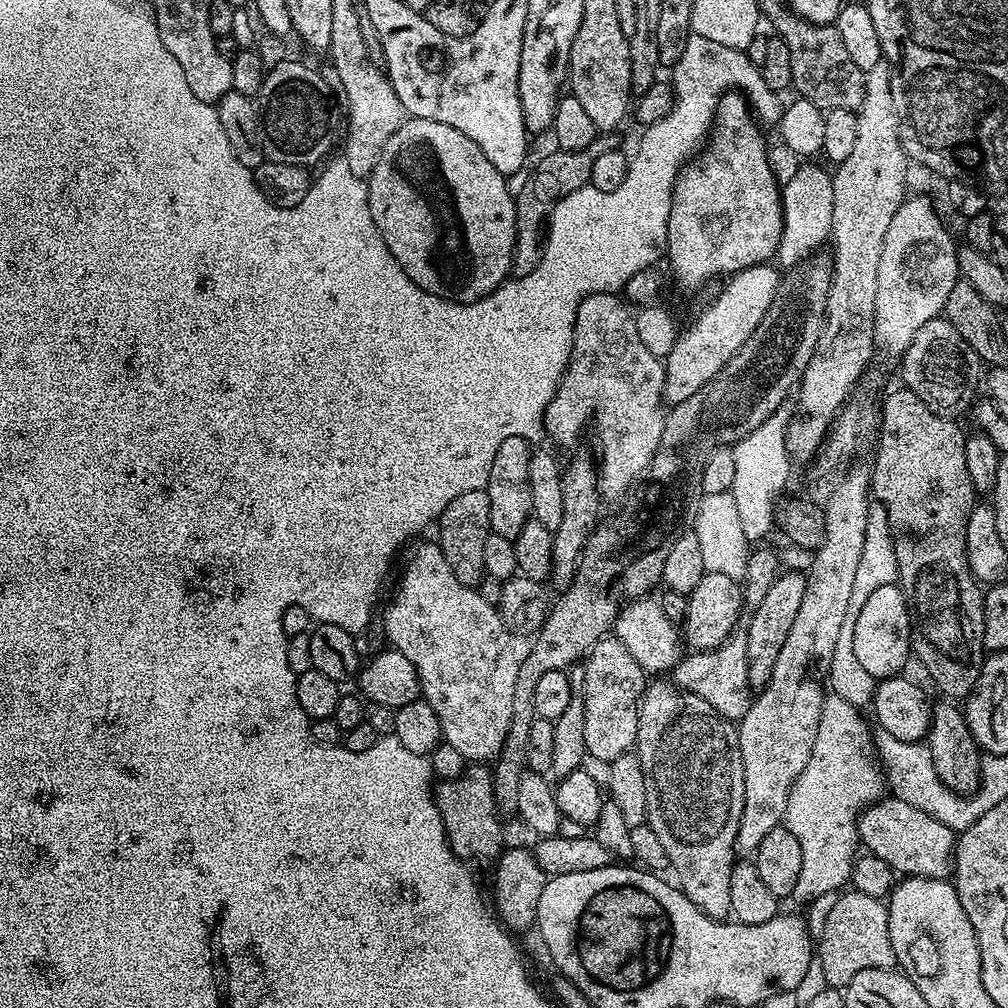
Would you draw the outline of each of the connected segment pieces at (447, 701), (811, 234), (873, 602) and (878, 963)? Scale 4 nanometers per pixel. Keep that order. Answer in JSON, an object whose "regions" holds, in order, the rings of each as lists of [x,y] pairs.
{"regions":[[[[439,543],[420,544],[412,552],[412,557],[408,560],[408,565],[404,568],[404,577],[400,580],[400,585],[396,588],[396,593],[392,596],[392,601],[388,604],[388,609],[384,612],[384,628],[392,642],[391,647],[397,652],[406,654],[410,662],[414,662],[414,668],[420,679],[421,697],[434,706],[434,714],[438,714],[438,722],[442,726],[442,740],[451,744],[464,756],[468,762],[488,762],[499,757],[504,750],[504,743],[508,741],[508,731],[510,730],[510,714],[512,713],[512,703],[514,702],[514,682],[520,669],[521,657],[516,656],[516,648],[512,645],[513,633],[504,622],[504,617],[500,615],[499,607],[491,605],[482,598],[477,589],[471,584],[464,584],[454,574],[452,563],[442,554]]],[[[800,168],[788,181],[783,181],[780,201],[784,211],[784,225],[775,259],[781,260],[785,269],[791,270],[808,257],[817,255],[823,249],[820,247],[823,244],[825,247],[829,239],[834,214],[834,186],[832,172],[824,168],[816,168],[813,172],[808,168]]],[[[897,583],[882,586],[866,598],[854,631],[854,652],[874,679],[888,679],[904,670],[911,657],[911,613]]],[[[855,890],[837,895],[834,910],[830,910],[826,917],[826,926],[822,926],[818,934],[818,959],[825,985],[841,990],[847,988],[850,978],[854,978],[854,974],[862,970],[895,969],[897,962],[894,946],[890,942],[887,903]]]]}

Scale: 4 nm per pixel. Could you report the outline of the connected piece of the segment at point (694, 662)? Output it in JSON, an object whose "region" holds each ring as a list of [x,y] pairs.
{"region":[[[737,630],[729,636],[722,646],[711,648],[708,652],[689,651],[681,655],[680,661],[670,673],[671,683],[682,692],[689,692],[698,698],[713,702],[728,700],[726,715],[729,720],[738,722],[750,710],[754,699],[753,689],[748,686],[748,659],[746,658],[747,631]]]}

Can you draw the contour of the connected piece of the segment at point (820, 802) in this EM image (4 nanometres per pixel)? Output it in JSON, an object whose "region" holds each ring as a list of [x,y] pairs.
{"region":[[[833,694],[825,699],[818,722],[818,734],[814,738],[812,757],[810,762],[806,762],[802,774],[798,774],[788,795],[783,827],[788,828],[790,834],[798,838],[798,846],[802,846],[802,870],[798,873],[798,886],[794,886],[791,894],[793,901],[811,902],[839,893],[851,881],[852,861],[858,855],[856,822],[864,809],[885,795],[886,781],[884,770],[878,763],[874,732],[873,729],[868,729],[863,714],[859,707]]]}

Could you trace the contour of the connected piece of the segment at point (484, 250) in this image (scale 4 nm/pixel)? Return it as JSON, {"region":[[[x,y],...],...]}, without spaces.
{"region":[[[408,118],[400,125],[399,130],[382,146],[382,154],[378,154],[378,166],[366,178],[368,185],[368,205],[374,218],[374,226],[382,234],[390,254],[406,270],[406,274],[422,290],[434,294],[438,298],[456,300],[460,304],[468,304],[472,300],[480,300],[490,295],[494,289],[509,279],[512,272],[512,251],[515,248],[515,195],[513,189],[508,189],[509,181],[494,165],[486,159],[486,154],[478,150],[478,146],[462,130],[454,130],[454,126],[446,126],[446,122],[430,122],[426,118]]]}

